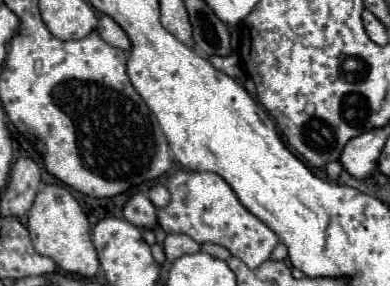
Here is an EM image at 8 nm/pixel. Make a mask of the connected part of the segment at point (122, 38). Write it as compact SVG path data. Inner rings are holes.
M100 16L96 32L98 32L98 34L102 36L102 40L108 42L110 46L116 46L116 48L120 48L120 50L128 50L128 48L130 48L130 40L128 40L126 32L124 32L110 16Z

